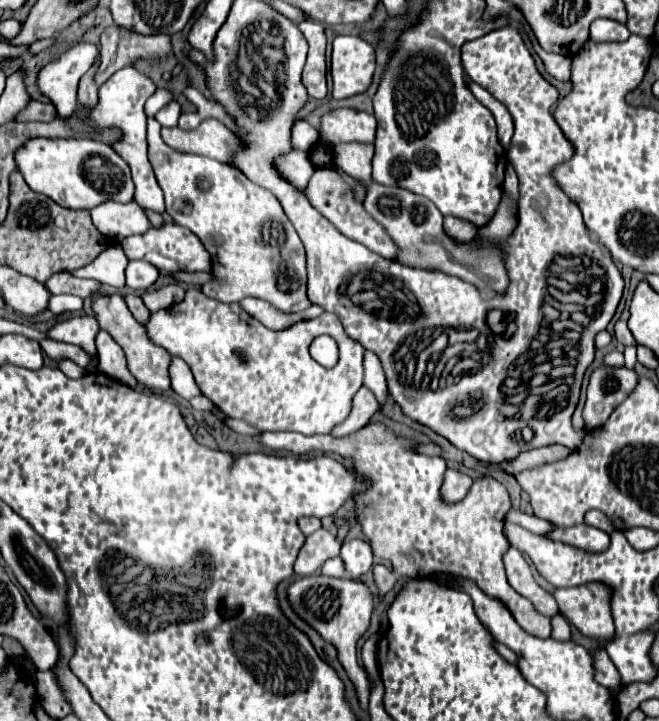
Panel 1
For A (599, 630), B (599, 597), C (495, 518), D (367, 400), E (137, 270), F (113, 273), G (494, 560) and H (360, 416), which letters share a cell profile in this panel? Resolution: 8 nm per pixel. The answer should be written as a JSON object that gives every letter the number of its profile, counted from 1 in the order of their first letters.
{"A":1,"B":1,"C":2,"D":3,"E":4,"F":5,"G":2,"H":3}

